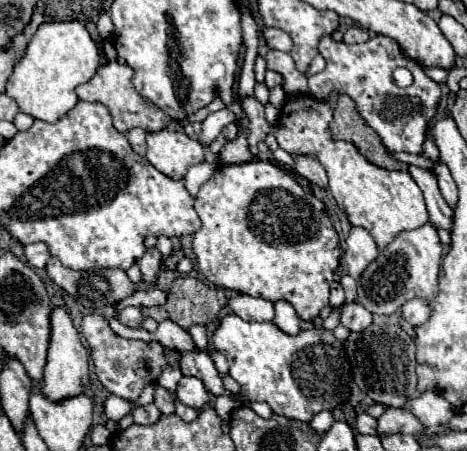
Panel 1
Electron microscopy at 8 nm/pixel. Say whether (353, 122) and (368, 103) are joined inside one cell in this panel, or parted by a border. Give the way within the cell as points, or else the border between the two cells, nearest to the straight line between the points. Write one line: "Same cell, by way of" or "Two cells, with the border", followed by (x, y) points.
Two cells, with the border (339, 94), (347, 94), (352, 97), (352, 100), (355, 100), (356, 108), (359, 109), (368, 126), (371, 126), (380, 135), (384, 146), (391, 153)

